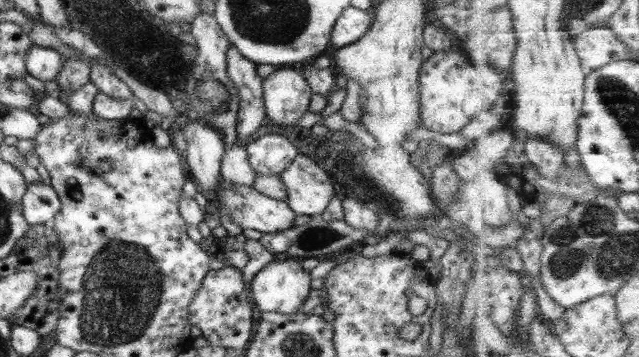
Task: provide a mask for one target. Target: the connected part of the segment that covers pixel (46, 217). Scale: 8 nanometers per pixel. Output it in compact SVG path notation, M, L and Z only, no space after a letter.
M43 181L30 182L20 200L21 214L27 225L50 224L57 212L60 202L52 186Z

